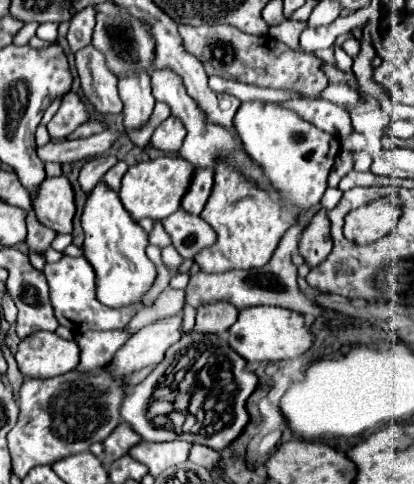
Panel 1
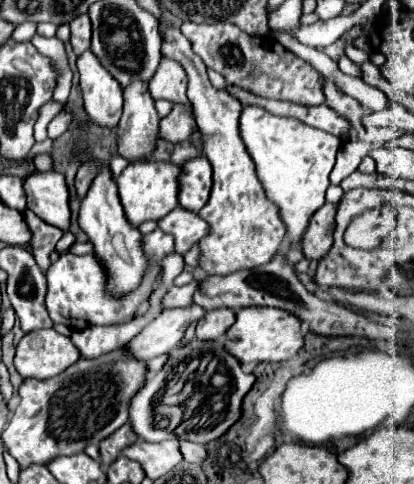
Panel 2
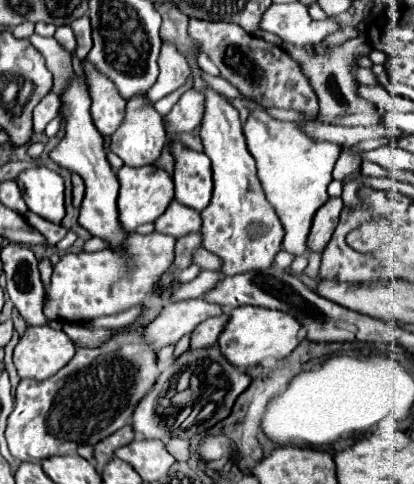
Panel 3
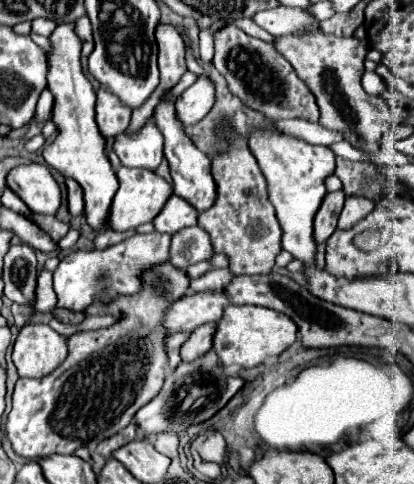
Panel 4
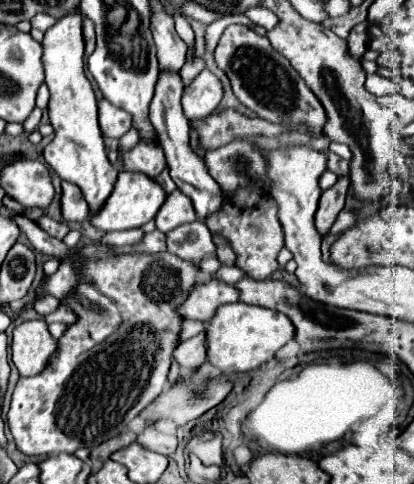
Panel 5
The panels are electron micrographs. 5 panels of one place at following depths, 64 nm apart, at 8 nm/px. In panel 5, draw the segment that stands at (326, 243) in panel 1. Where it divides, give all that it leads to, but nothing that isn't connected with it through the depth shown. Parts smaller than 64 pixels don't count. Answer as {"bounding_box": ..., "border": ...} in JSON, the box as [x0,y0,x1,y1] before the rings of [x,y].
{"bounding_box":[316,178,348,236],"border":[[[338,178],[336,186],[322,192],[318,212],[316,212],[316,230],[318,230],[320,236],[328,234],[338,212],[344,208],[346,192],[348,192],[348,180],[346,178]]]}

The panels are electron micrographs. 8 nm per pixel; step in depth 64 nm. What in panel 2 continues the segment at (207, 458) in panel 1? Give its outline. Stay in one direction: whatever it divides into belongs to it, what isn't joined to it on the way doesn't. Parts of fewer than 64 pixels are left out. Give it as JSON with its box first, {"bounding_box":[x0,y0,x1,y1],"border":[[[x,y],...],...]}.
{"bounding_box":[182,440,208,464],"border":[[[184,440],[184,442],[182,442],[182,454],[184,454],[184,460],[186,460],[186,462],[200,464],[200,462],[206,460],[208,450],[206,450],[206,446],[202,446],[202,444],[194,444],[194,442]]]}

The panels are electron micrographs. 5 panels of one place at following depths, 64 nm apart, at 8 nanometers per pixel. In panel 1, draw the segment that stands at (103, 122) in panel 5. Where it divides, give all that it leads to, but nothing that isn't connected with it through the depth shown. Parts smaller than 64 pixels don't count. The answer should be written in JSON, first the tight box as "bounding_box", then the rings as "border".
{"bounding_box":[76,44,122,116],"border":[[[92,44],[76,52],[76,70],[82,82],[86,100],[104,116],[116,116],[122,110],[122,100],[118,96],[116,76],[106,66],[104,54]]]}

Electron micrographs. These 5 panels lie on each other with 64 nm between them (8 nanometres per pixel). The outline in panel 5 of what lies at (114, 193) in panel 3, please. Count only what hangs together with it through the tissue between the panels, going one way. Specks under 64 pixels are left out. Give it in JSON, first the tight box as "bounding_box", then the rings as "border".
{"bounding_box":[44,12,118,216],"border":[[[76,12],[72,16],[64,16],[58,20],[44,36],[44,70],[46,84],[50,88],[50,124],[56,130],[54,140],[44,148],[44,160],[52,166],[52,170],[68,182],[80,186],[84,200],[90,206],[90,216],[98,214],[102,204],[114,190],[118,170],[108,162],[104,138],[98,126],[98,108],[92,84],[84,74],[84,38],[82,38],[82,14]]]}

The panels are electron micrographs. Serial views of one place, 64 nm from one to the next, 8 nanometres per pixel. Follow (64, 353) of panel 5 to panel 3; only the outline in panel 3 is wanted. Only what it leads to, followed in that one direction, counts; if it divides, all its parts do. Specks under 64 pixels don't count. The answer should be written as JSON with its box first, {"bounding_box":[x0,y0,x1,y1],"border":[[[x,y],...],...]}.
{"bounding_box":[4,328,160,462],"border":[[[144,328],[118,334],[98,350],[78,348],[66,368],[44,382],[20,380],[16,388],[16,408],[4,432],[10,454],[20,462],[74,454],[80,446],[94,446],[128,424],[136,400],[152,388],[160,374],[156,354],[140,344],[142,330]]]}

